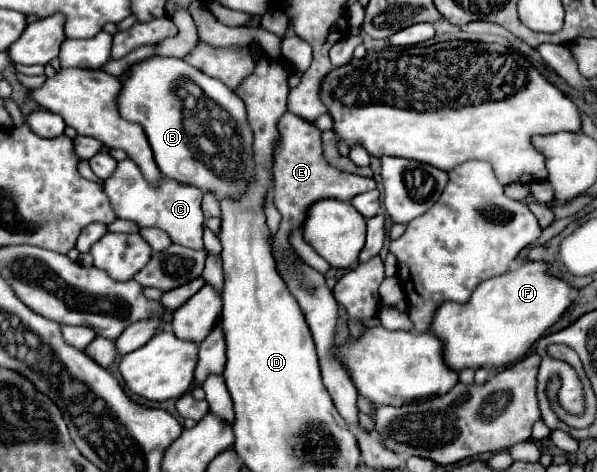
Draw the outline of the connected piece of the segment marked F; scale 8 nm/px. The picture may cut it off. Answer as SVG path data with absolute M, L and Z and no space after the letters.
M525 263L515 271L507 271L481 283L467 303L441 303L429 329L443 341L443 361L449 369L459 373L463 369L505 367L519 361L563 315L573 299L575 289L565 281L547 275L545 263Z

